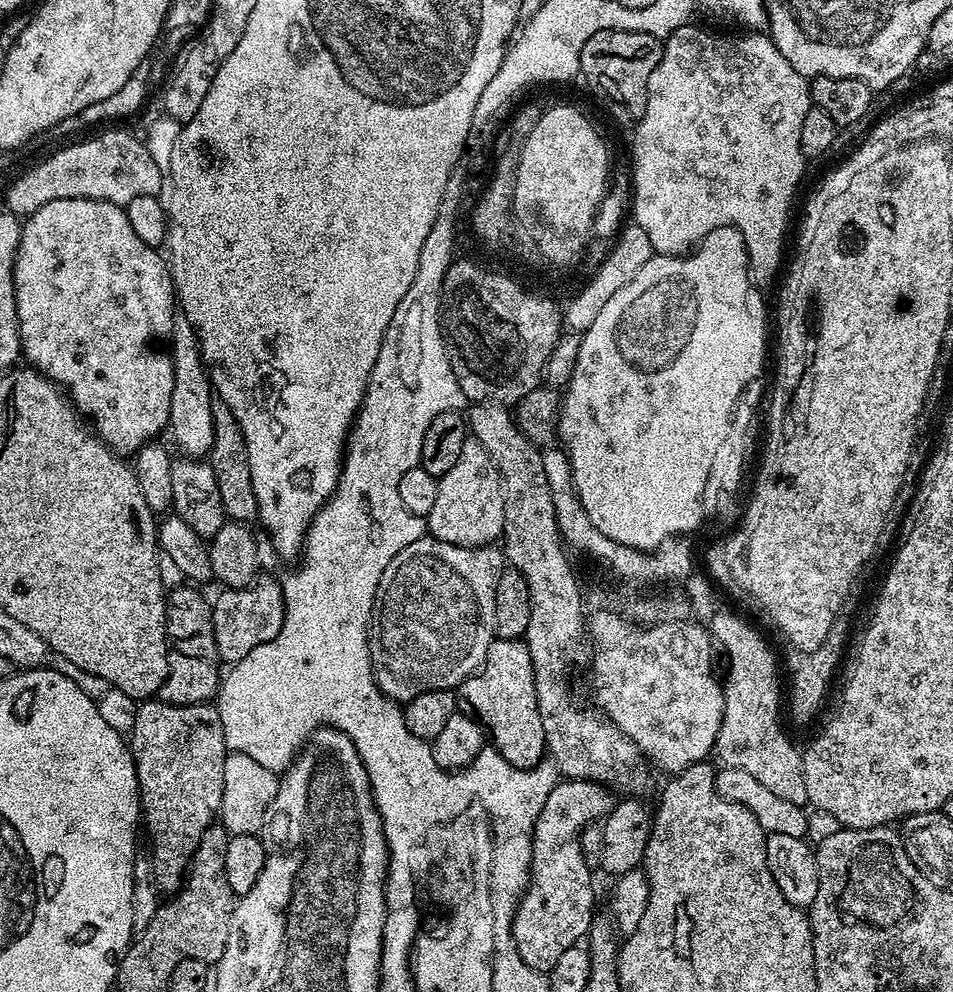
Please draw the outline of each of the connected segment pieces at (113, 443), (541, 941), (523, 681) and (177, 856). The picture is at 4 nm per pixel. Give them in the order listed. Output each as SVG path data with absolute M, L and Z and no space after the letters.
M59 200L46 202L42 210L23 221L20 229L20 241L14 258L14 294L18 310L20 327L20 351L23 359L36 371L55 382L70 397L81 417L94 425L94 431L113 452L117 454L135 454L145 444L155 441L162 430L168 428L170 418L170 394L174 394L174 372L170 341L172 324L178 315L176 287L172 284L172 270L163 255L157 249L146 246L134 229L130 227L127 211L119 204L107 204L101 200Z
M564 778L550 790L542 814L538 814L538 822L534 822L532 866L528 886L512 919L512 937L522 962L535 972L548 974L566 950L587 937L596 892L592 889L593 869L583 860L580 834L586 822L596 822L607 816L613 803L613 793L603 784Z
M523 639L519 640L493 640L490 650L486 650L486 658L480 671L475 676L460 683L455 689L456 702L459 711L469 715L481 728L506 762L519 768L533 768L546 756L546 734L542 734L542 717L538 715L538 694L534 694L534 666L530 662L530 650L525 646Z
M159 698L145 700L137 707L134 726L130 733L130 747L132 749L132 758L136 761L136 777L140 783L140 811L142 813L143 823L148 823L148 848L150 859L152 861L152 879L156 881L156 887L161 893L175 894L180 891L192 866L192 856L195 855L202 836L206 834L208 827L217 819L222 802L222 774L224 773L224 759L228 757L229 750L222 734L222 718L218 710L211 703L207 704L166 704Z

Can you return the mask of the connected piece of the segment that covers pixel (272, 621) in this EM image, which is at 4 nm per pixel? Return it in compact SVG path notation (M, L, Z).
M261 575L251 586L246 588L230 588L225 587L224 593L212 604L212 621L214 622L214 642L216 643L216 655L222 661L225 660L225 665L231 666L237 664L242 658L246 658L246 654L250 654L250 650L254 650L254 646L262 646L269 644L278 634L278 630L282 630L282 622L284 621L284 592L280 588L280 580L277 577Z

